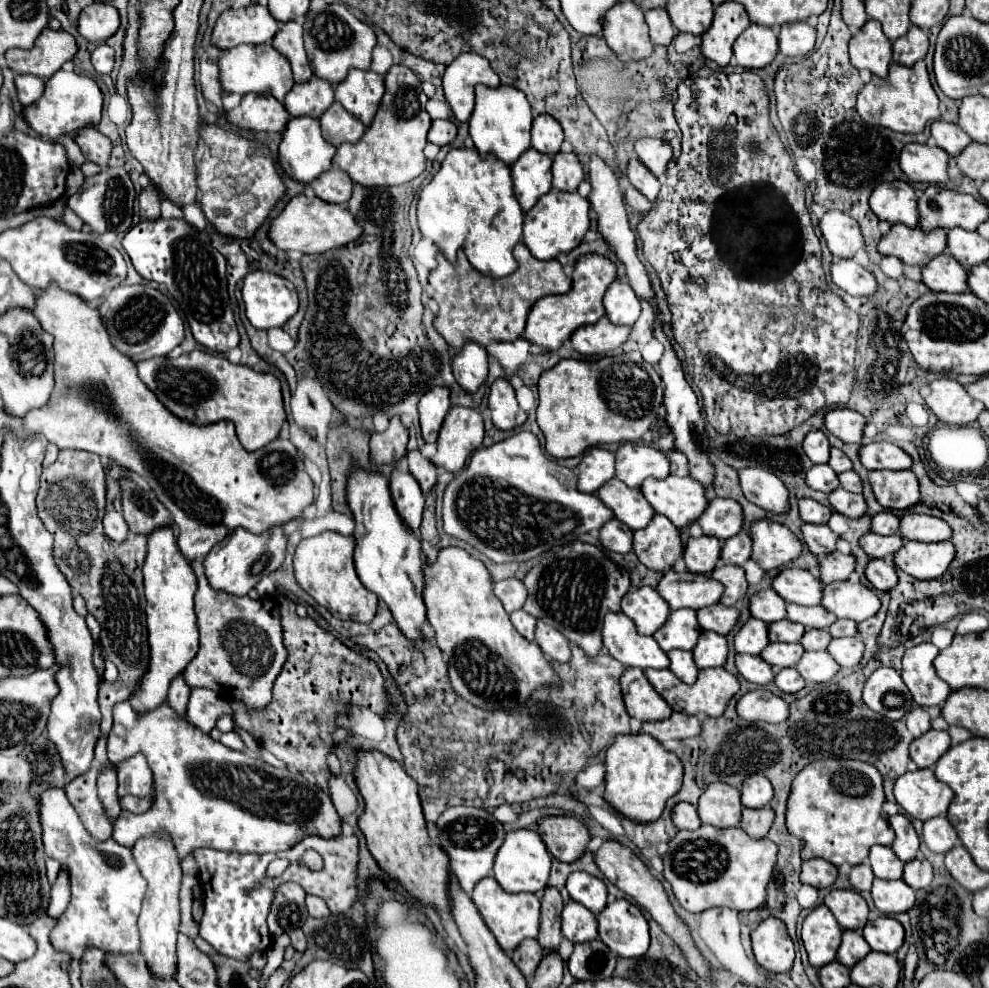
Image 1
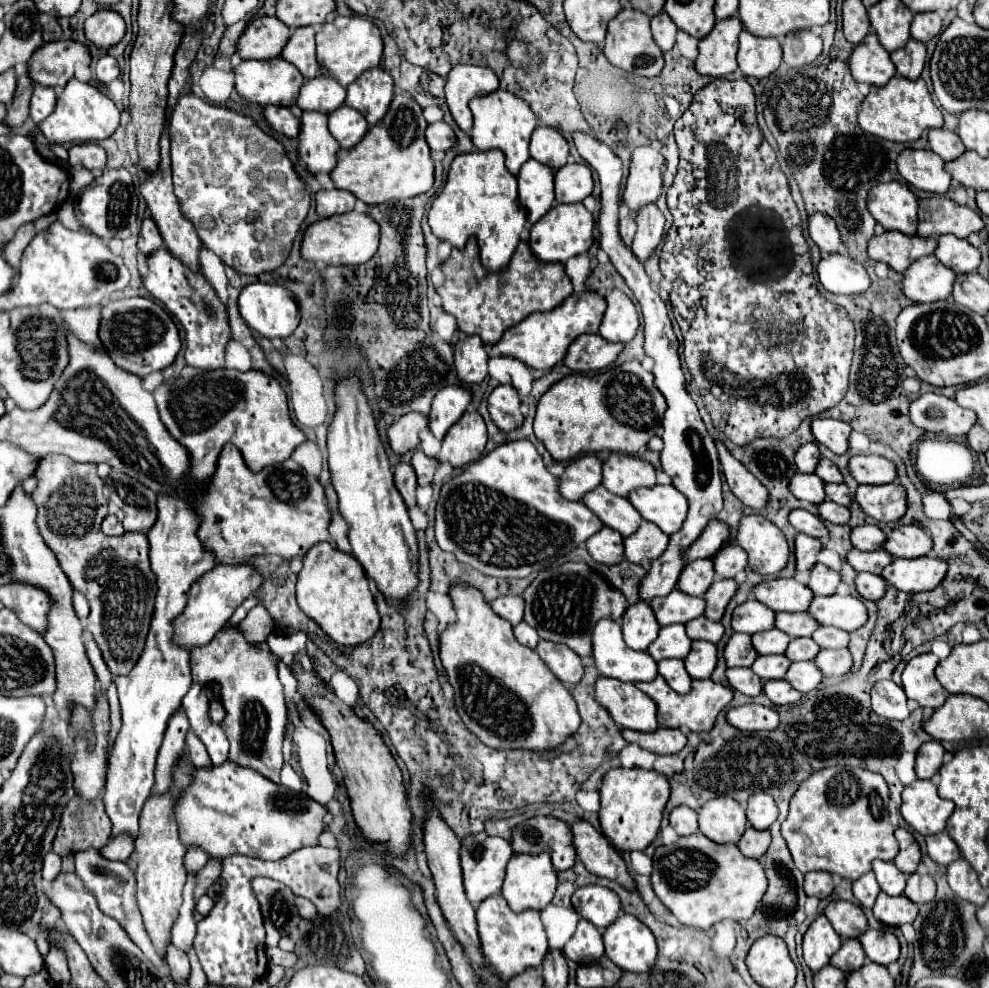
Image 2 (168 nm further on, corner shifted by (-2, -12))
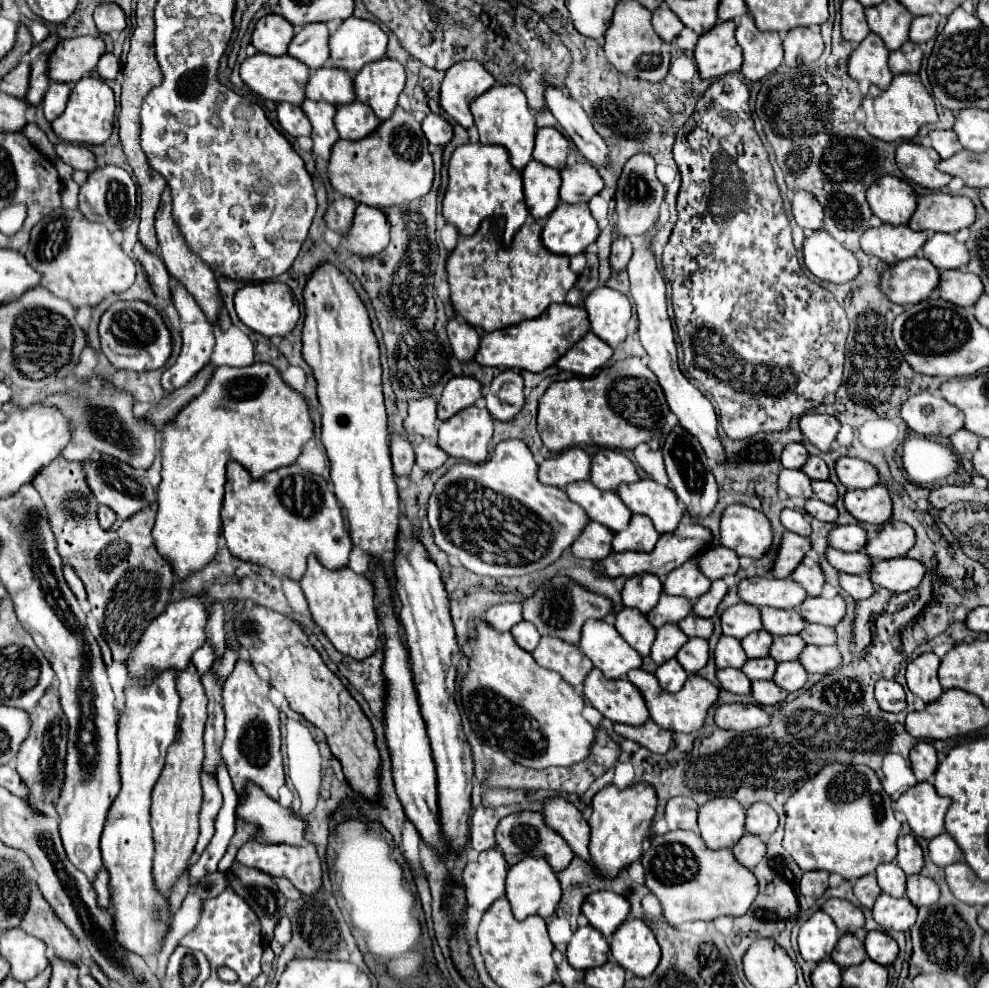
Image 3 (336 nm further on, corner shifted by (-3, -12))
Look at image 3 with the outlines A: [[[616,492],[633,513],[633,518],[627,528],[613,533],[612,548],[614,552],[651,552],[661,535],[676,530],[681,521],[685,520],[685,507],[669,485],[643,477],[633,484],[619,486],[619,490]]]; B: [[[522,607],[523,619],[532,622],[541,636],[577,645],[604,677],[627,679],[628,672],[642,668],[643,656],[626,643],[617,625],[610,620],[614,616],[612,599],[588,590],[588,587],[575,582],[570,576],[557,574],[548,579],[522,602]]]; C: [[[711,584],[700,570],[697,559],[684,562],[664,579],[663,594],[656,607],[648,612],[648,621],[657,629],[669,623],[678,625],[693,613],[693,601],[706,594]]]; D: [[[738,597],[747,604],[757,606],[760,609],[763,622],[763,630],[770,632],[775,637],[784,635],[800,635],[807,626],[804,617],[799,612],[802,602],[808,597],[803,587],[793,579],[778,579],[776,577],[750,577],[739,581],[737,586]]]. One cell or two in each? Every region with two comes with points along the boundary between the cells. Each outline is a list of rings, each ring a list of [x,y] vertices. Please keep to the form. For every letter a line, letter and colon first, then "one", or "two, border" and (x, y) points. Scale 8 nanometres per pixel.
A: two, border (633, 514), (640, 513), (646, 516), (651, 521), (653, 527), (661, 534)
B: two, border (609, 619), (589, 618), (581, 627), (581, 636), (577, 645)
C: two, border (663, 593), (683, 595), (692, 601)
D: two, border (759, 608), (768, 606), (783, 609), (795, 608), (797, 610)

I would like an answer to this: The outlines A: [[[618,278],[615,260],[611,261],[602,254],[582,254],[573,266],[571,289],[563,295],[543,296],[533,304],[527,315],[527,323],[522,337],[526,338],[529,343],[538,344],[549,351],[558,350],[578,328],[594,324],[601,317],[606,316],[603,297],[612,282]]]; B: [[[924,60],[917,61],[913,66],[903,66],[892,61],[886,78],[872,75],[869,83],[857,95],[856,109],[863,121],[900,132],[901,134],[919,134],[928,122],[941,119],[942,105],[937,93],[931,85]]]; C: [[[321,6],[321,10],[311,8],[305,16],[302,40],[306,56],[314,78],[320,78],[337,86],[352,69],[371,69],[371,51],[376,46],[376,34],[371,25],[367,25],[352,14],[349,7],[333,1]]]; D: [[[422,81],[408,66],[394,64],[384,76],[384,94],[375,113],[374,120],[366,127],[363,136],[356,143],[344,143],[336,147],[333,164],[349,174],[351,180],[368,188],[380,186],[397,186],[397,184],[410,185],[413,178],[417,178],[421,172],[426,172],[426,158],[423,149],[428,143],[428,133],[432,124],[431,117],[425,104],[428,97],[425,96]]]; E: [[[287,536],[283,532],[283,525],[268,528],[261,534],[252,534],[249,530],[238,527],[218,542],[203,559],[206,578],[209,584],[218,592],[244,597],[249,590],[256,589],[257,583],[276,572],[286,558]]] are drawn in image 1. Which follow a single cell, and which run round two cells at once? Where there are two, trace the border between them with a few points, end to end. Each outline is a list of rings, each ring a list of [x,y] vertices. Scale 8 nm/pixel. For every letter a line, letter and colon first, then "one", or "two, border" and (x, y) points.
A: one
B: one
C: one
D: one
E: one

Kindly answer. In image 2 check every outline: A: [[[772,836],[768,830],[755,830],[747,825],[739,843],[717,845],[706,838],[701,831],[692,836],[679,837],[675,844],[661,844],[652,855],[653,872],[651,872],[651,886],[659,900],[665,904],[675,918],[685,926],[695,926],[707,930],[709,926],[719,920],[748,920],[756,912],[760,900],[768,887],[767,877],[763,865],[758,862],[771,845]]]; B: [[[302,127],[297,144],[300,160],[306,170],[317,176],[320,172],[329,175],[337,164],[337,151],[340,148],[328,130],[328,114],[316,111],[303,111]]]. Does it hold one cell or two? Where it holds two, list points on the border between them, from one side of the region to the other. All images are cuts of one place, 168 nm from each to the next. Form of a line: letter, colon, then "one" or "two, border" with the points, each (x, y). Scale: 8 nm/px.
A: two, border (736, 844), (736, 847), (744, 855), (757, 860)
B: one

